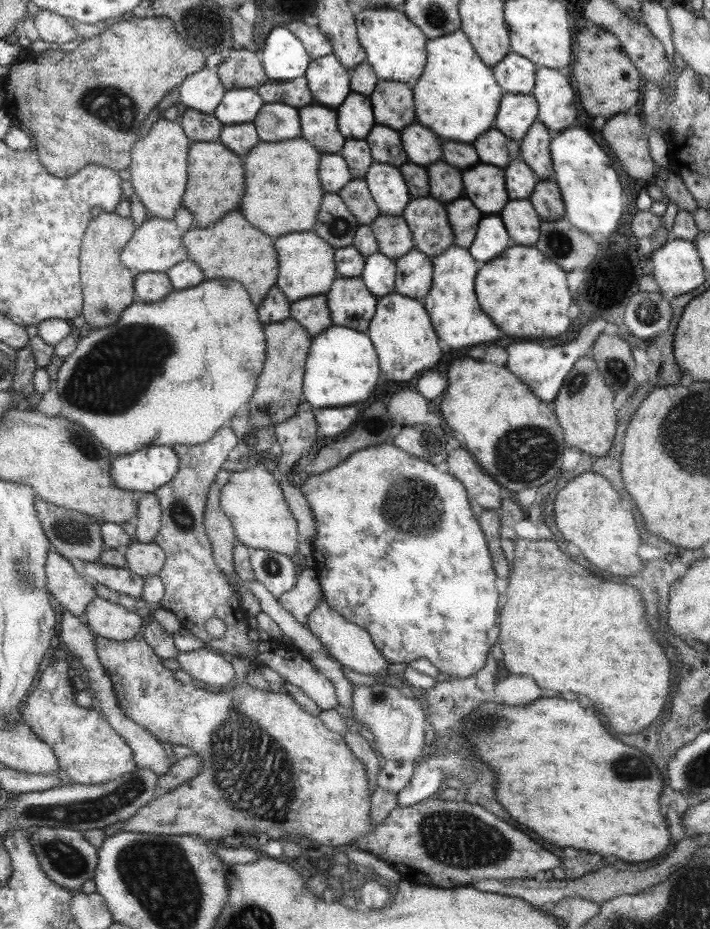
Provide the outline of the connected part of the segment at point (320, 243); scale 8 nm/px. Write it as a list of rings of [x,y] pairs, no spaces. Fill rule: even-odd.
[[[312,231],[291,232],[274,240],[275,252],[279,252],[279,276],[277,288],[286,293],[291,303],[308,296],[325,295],[335,280],[333,247]]]

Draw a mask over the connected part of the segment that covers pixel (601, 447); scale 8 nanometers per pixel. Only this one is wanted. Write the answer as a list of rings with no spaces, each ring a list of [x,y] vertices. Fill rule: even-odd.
[[[589,354],[574,362],[557,398],[552,402],[555,416],[559,416],[558,424],[563,427],[567,446],[576,446],[592,458],[605,456],[605,452],[610,450],[609,446],[615,432],[613,391],[599,372],[597,362]]]

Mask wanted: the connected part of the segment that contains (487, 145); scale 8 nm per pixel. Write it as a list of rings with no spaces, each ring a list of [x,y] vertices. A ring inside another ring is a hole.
[[[496,129],[479,136],[473,146],[478,154],[478,163],[494,165],[503,170],[520,154],[519,142],[508,139]]]

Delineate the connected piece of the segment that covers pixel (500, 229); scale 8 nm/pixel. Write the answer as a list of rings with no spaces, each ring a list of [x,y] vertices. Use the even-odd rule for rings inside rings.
[[[497,215],[484,216],[478,224],[478,236],[471,243],[471,256],[479,262],[487,262],[497,258],[509,246],[509,234],[505,232],[506,225]]]

